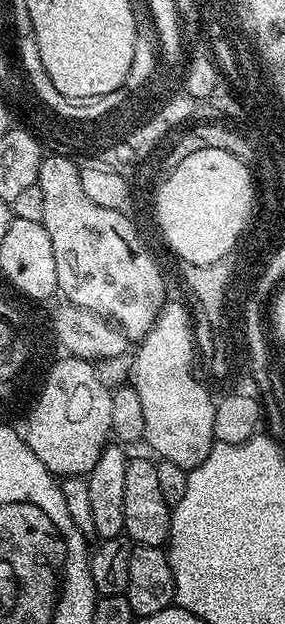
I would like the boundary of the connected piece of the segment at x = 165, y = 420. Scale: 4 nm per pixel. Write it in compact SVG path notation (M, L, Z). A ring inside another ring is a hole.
M168 301L159 312L155 325L138 343L139 351L134 351L131 364L131 382L140 397L141 407L144 413L145 442L148 442L160 455L164 462L177 464L182 470L190 472L209 456L211 447L215 445L215 433L213 432L213 415L211 415L211 403L215 400L212 392L206 390L195 379L191 371L191 346L193 347L193 318L179 302Z

